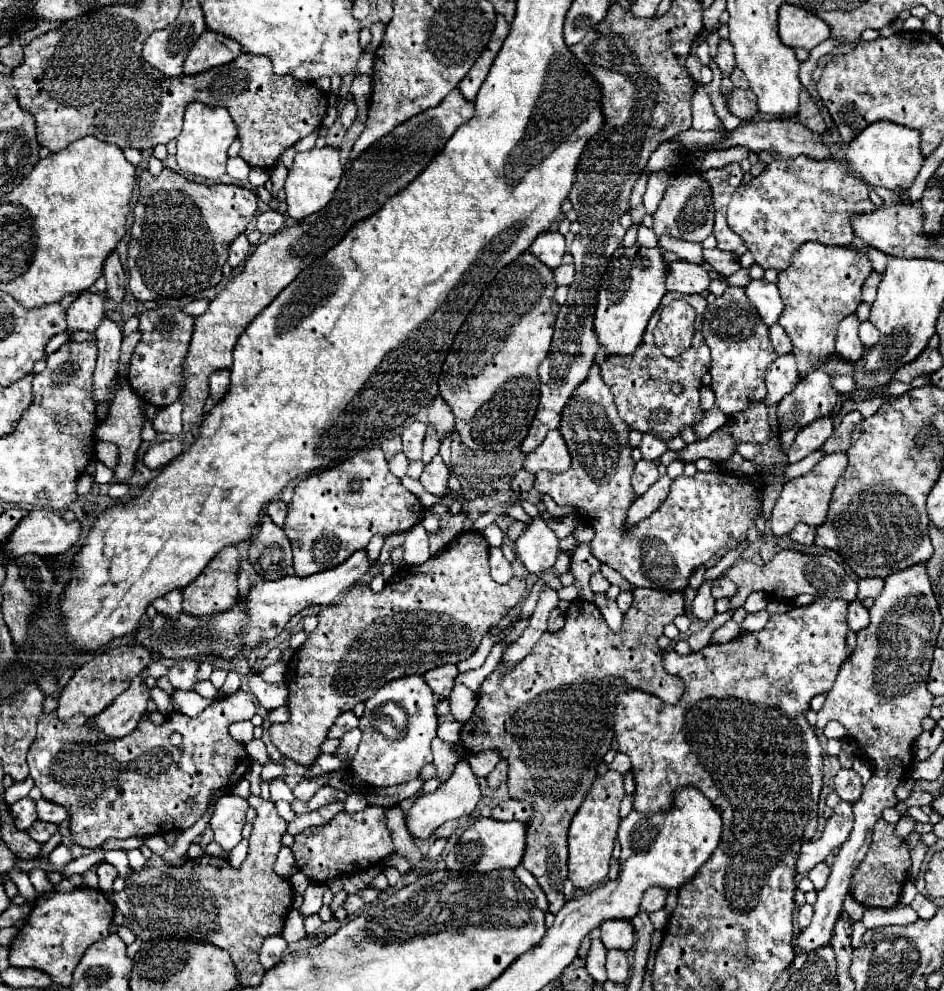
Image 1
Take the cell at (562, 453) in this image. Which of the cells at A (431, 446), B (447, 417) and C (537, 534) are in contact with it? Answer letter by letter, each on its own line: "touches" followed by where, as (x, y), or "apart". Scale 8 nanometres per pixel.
A: apart
B: apart
C: apart

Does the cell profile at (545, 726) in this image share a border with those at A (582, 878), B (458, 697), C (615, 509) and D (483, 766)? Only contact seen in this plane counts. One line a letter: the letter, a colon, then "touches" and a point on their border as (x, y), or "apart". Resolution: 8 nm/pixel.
A: touches (570, 825)
B: touches (473, 710)
C: touches (658, 589)
D: touches (485, 750)

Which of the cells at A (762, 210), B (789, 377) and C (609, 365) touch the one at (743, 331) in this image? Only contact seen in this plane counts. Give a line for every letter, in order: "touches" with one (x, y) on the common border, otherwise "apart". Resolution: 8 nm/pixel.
A: apart
B: touches (764, 377)
C: touches (704, 338)

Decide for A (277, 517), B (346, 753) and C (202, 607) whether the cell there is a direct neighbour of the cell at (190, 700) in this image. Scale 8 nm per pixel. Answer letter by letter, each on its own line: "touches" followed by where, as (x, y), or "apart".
A: apart
B: apart
C: apart

